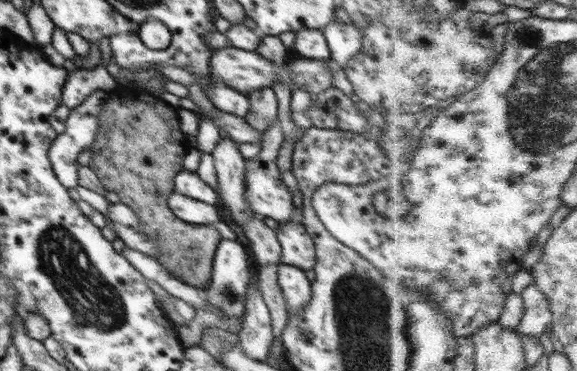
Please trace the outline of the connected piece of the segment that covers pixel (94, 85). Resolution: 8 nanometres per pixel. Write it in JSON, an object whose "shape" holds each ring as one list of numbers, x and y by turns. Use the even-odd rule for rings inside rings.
{"shape":[[102,64,92,69,80,68,70,71,62,87,61,105,67,106,70,110,77,108,92,92,103,90,111,93,117,90,117,86,118,82]]}

